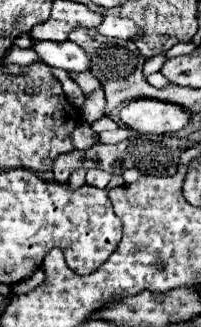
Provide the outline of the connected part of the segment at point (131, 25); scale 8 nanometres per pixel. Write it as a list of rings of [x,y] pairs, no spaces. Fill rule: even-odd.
[[[106,16],[106,20],[98,26],[98,32],[118,40],[136,40],[136,36],[144,34],[144,30],[136,22],[126,18],[114,18],[114,16]]]

